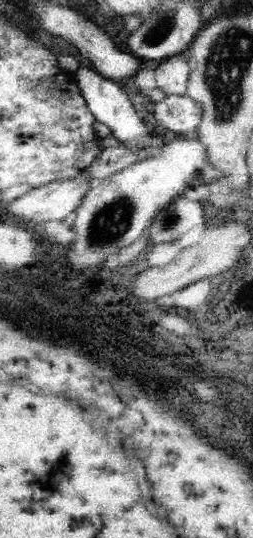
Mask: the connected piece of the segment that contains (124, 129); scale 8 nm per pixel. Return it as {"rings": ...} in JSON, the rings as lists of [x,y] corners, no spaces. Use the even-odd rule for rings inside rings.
{"rings":[[[83,66],[78,67],[73,74],[79,95],[84,99],[89,113],[94,117],[95,122],[102,123],[109,129],[110,136],[117,140],[117,147],[128,149],[128,151],[131,149],[139,151],[139,149],[150,147],[149,142],[143,140],[150,134],[150,126],[139,118],[137,112],[131,107],[131,100],[119,86]]]}

